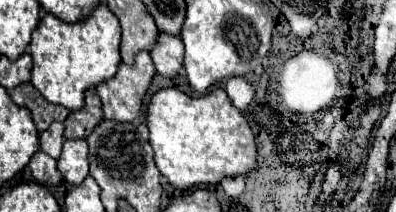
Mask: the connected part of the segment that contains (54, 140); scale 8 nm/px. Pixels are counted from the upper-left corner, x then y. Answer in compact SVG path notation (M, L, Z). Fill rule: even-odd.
M53 122L45 132L41 132L39 144L45 154L49 154L51 158L59 158L61 146L63 146L63 124Z

